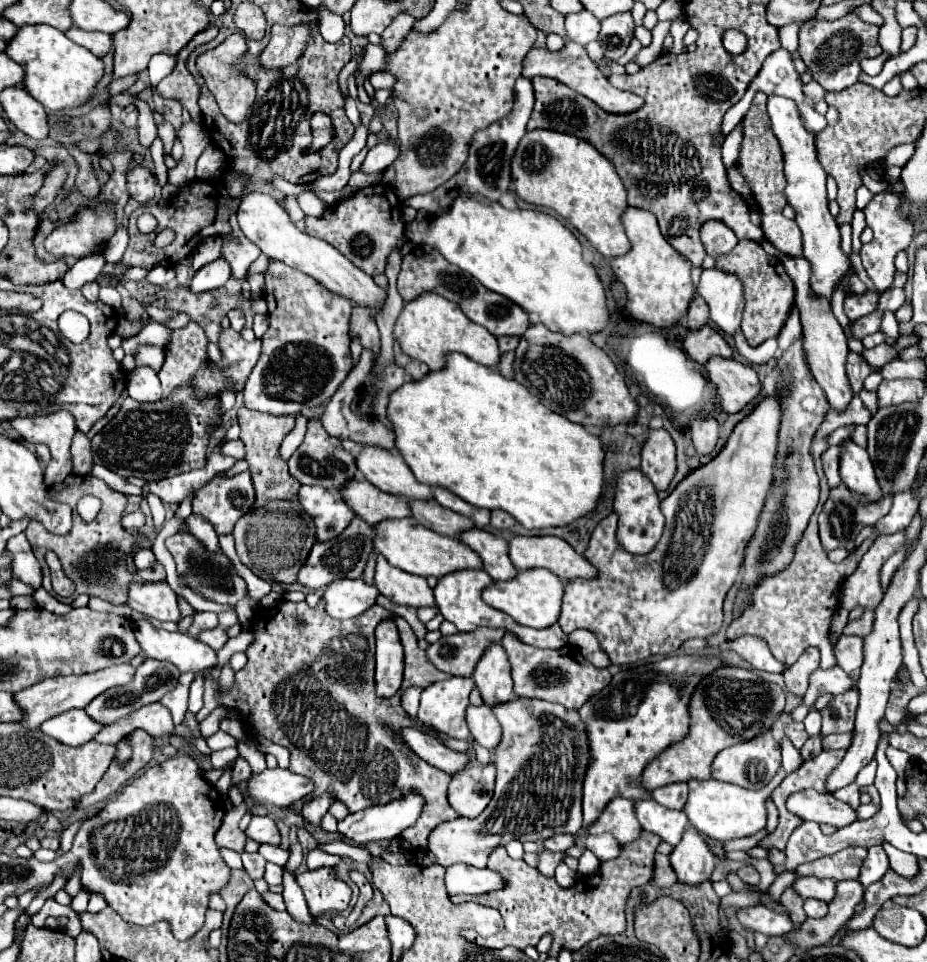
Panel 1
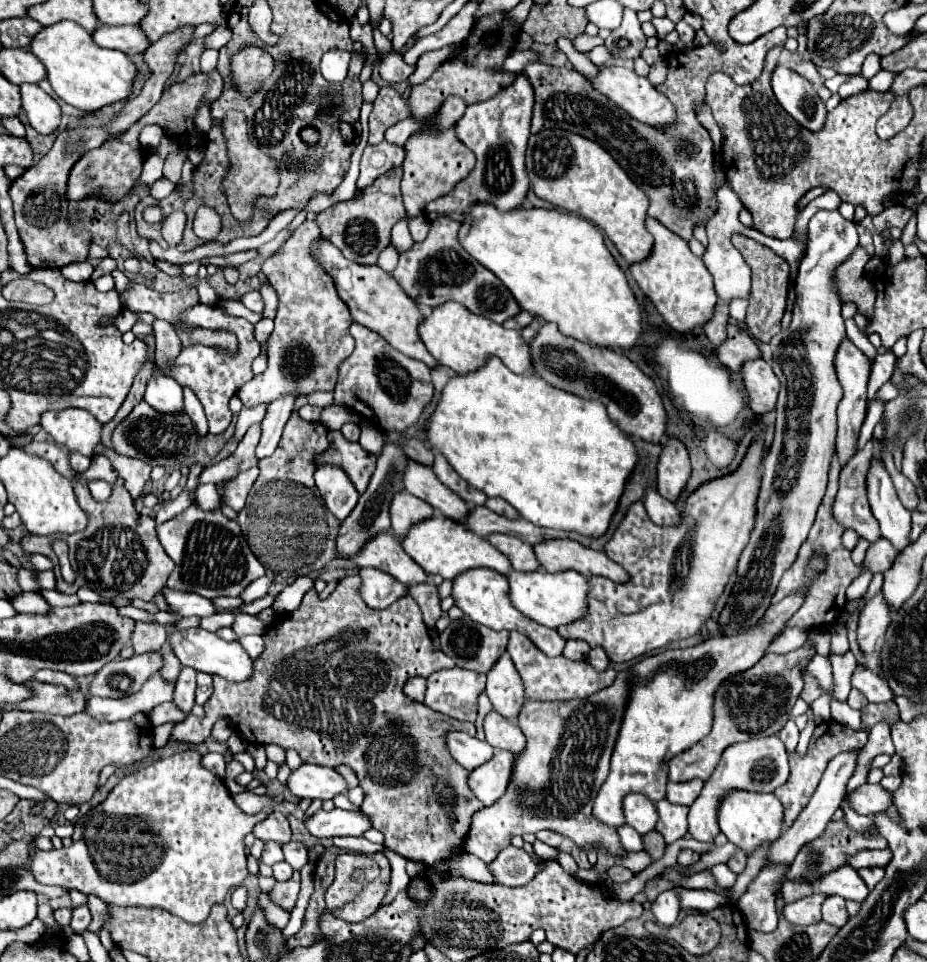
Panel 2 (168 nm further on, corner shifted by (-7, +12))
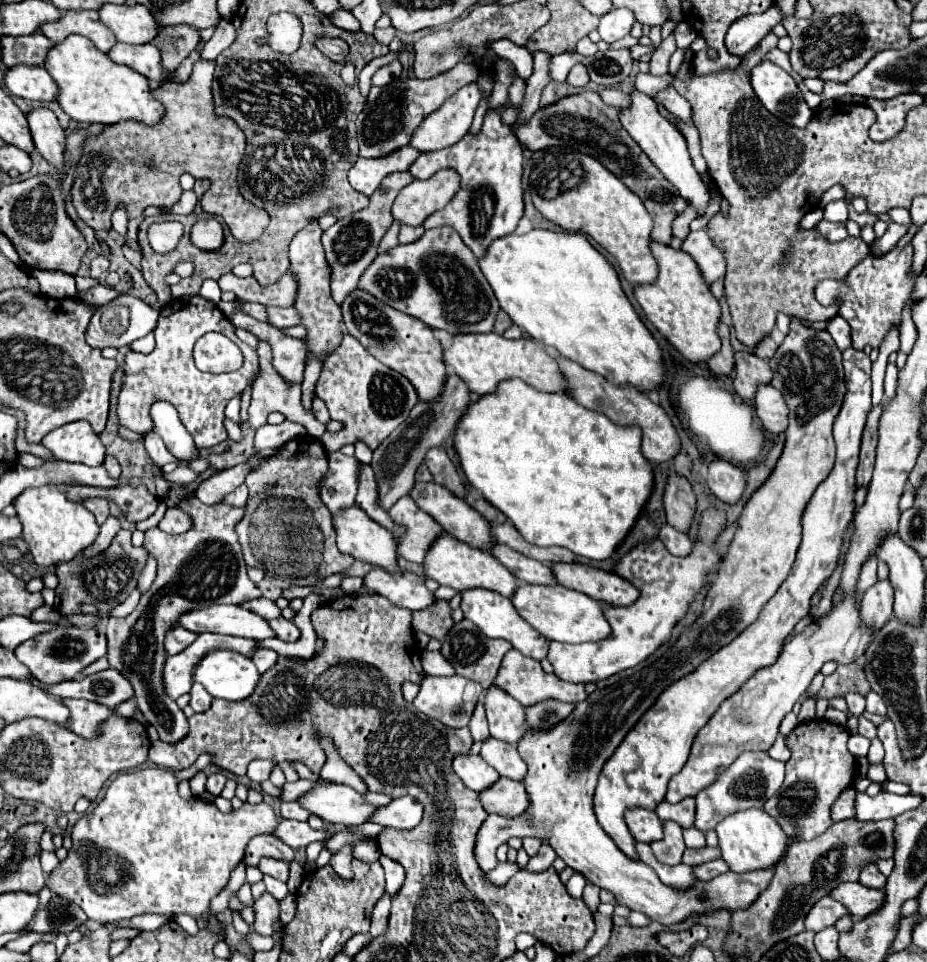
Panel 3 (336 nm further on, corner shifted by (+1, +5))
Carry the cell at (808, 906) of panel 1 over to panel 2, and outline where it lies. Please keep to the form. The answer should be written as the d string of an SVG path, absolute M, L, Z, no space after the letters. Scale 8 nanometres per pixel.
M829 896L827 902L823 904L821 912L823 912L823 920L837 928L843 928L845 922L849 920L849 914L845 910L845 900L837 898L837 896Z

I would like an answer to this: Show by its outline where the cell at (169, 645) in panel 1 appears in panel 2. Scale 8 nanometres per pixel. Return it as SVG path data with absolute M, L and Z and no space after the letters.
M201 628L173 632L169 636L169 642L171 642L177 658L181 660L181 664L191 666L197 672L221 676L227 682L245 682L253 676L253 660L249 658L249 654L243 650L243 646L239 642L227 642L227 640L219 638L217 634L211 634L211 632L201 630Z

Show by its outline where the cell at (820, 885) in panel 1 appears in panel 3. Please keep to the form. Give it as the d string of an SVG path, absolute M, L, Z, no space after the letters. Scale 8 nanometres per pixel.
M845 883L837 885L833 893L829 893L833 899L841 901L845 907L849 907L849 913L853 917L867 917L869 913L877 911L883 905L883 891L881 889L869 889L861 883Z

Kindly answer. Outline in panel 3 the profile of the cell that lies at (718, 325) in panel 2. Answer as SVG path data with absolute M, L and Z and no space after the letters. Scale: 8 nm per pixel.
M719 323L719 337L721 337L721 349L713 357L709 357L707 365L715 375L731 375L733 347L729 343L729 327L725 323Z

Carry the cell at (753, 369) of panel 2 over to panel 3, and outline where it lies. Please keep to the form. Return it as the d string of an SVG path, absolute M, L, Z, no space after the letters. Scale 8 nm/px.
M759 385L755 393L755 413L769 433L783 433L787 427L787 405L781 393L771 385Z

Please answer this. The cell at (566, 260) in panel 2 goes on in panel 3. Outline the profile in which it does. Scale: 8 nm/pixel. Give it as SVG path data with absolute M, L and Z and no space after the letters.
M531 229L525 235L511 233L509 237L493 241L493 245L485 249L485 257L479 257L477 263L495 291L501 309L533 339L543 341L547 347L557 349L563 357L577 361L585 369L603 375L615 385L629 383L639 391L651 391L663 381L663 361L657 341L639 321L633 305L621 289L615 269L583 233L551 229Z

